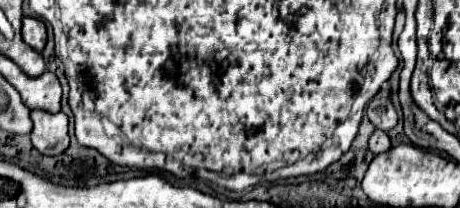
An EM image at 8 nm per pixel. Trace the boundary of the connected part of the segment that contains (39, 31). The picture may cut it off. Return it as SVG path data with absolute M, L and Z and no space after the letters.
M24 17L22 19L22 39L26 45L30 45L34 51L42 51L46 45L46 27L40 19Z

